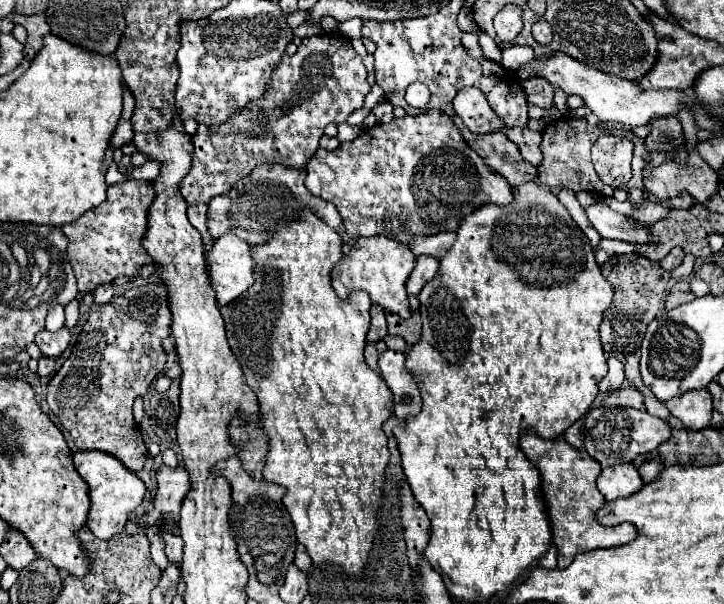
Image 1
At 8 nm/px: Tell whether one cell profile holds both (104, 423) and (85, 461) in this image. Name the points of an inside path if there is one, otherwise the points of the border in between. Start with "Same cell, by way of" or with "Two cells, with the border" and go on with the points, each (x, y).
Two cells, with the border (74, 450), (101, 450), (101, 452), (115, 455), (121, 462), (123, 462), (125, 466), (127, 466), (129, 470), (132, 470), (133, 472), (137, 473)

